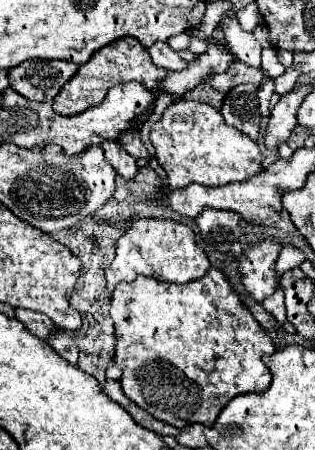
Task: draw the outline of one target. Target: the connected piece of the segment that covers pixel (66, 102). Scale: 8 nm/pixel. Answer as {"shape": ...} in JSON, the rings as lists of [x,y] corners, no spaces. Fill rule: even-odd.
{"shape":[[[123,37],[123,39],[117,39],[109,45],[105,45],[103,49],[99,49],[87,63],[83,63],[77,69],[77,73],[63,85],[61,93],[53,99],[53,109],[59,115],[77,115],[89,107],[101,105],[107,91],[117,83],[127,83],[133,79],[133,81],[145,85],[147,89],[159,89],[159,83],[165,77],[167,77],[167,71],[157,67],[151,61],[147,49],[143,49],[135,37]]]}

